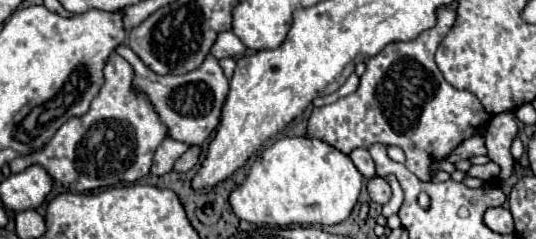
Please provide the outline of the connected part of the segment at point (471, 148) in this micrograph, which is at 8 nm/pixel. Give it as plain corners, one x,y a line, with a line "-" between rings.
472,135
470,139
466,139
464,143
460,143
458,147
454,147
446,157
444,161
450,161
450,163
458,163
462,159
468,159
472,155
486,155
486,147
484,147
484,137
482,135

